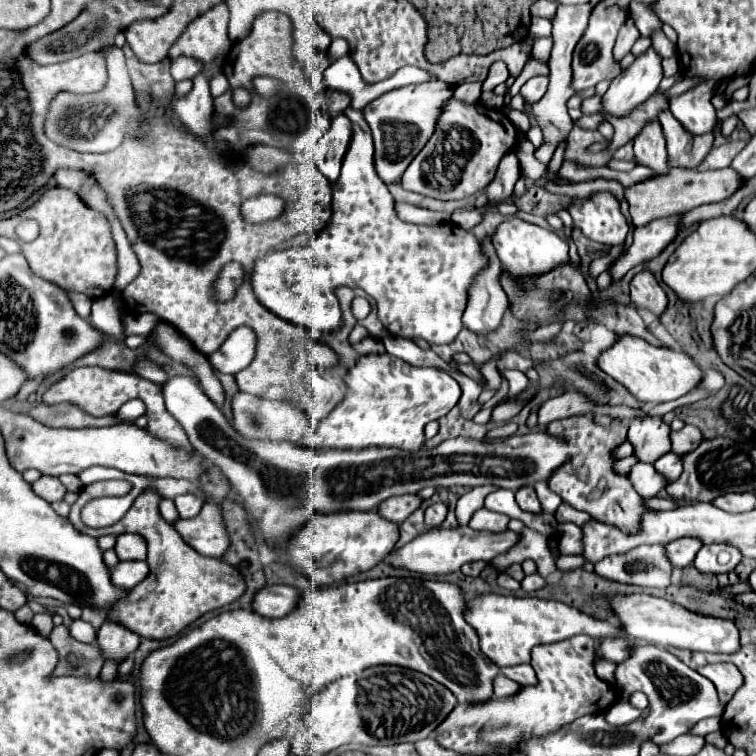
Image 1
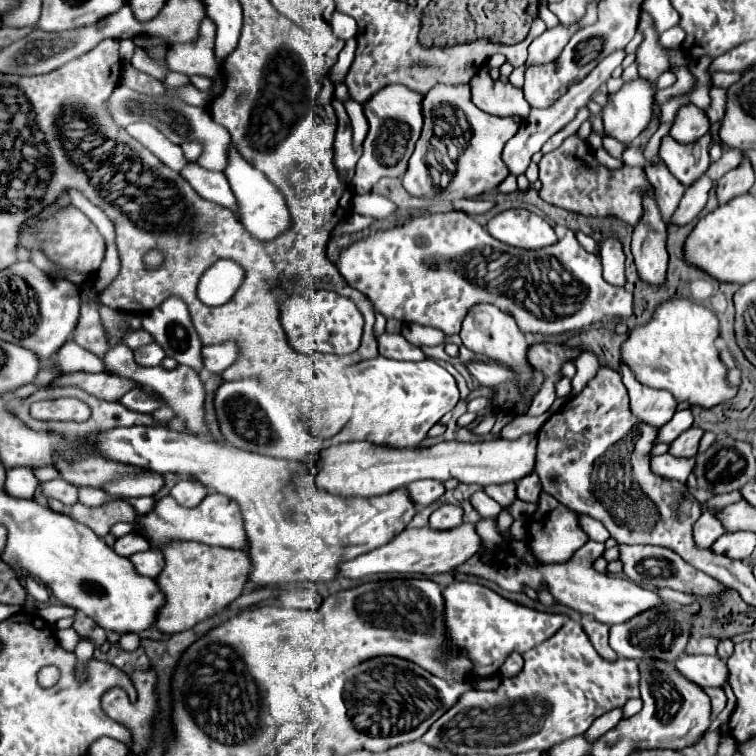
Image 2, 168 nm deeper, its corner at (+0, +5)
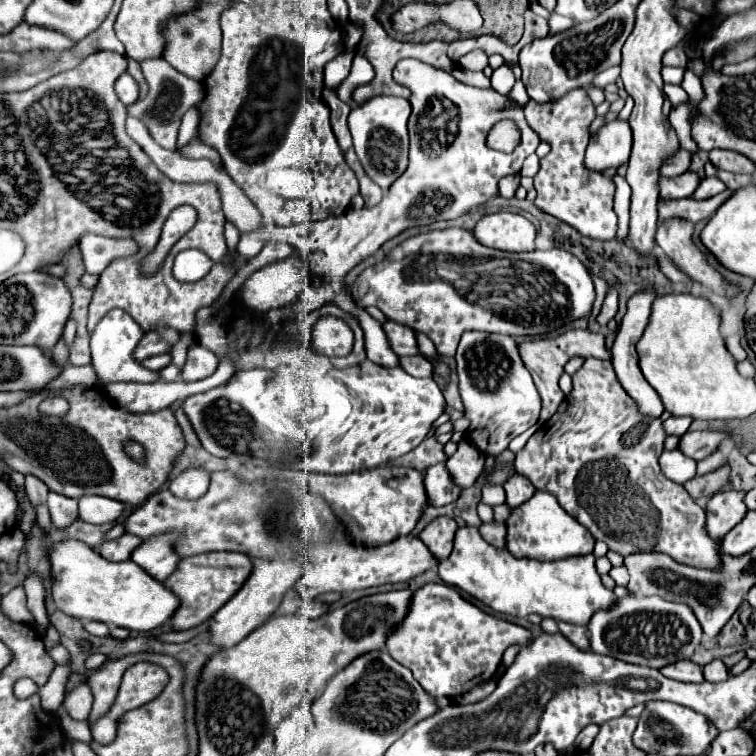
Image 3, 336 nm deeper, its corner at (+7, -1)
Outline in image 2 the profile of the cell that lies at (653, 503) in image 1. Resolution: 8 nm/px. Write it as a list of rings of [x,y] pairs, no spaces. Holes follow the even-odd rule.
[[[740,490],[732,491],[726,494],[718,494],[707,500],[706,502],[702,502],[701,509],[705,511],[707,509],[720,509],[726,505],[730,505],[732,503],[738,502],[742,499],[742,495]]]

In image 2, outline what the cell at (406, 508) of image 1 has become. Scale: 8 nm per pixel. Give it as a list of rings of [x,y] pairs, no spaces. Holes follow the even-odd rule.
[[[426,479],[426,481],[414,481],[414,483],[410,483],[406,487],[406,491],[408,491],[410,499],[414,501],[414,505],[426,507],[426,505],[430,505],[432,501],[436,501],[444,493],[444,485],[440,481]]]

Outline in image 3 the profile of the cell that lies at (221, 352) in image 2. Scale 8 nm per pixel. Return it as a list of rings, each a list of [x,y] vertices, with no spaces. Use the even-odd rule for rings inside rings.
[[[193,343],[187,351],[187,361],[181,369],[181,379],[187,383],[205,379],[215,373],[217,365],[219,365],[219,357],[211,349],[203,347],[201,343]]]

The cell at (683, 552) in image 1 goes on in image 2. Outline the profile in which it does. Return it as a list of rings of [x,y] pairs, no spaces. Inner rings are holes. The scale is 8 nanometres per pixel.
[[[704,511],[694,523],[694,543],[702,545],[702,549],[708,549],[718,537],[724,535],[724,527],[714,517],[714,513],[716,511]]]

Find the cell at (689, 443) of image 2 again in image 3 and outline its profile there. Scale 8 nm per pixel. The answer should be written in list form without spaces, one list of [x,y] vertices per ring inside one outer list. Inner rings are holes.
[[[687,431],[687,435],[681,437],[679,449],[687,457],[699,461],[699,459],[705,459],[707,455],[715,453],[715,449],[719,449],[719,445],[725,439],[731,439],[731,433],[727,433],[727,431]]]

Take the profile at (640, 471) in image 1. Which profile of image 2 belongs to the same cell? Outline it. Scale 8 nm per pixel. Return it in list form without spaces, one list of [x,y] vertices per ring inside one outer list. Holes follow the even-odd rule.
[[[670,453],[650,461],[652,473],[658,473],[658,477],[666,477],[672,481],[682,481],[682,483],[686,483],[694,465],[696,465],[694,459],[678,459],[678,457],[672,457]]]

